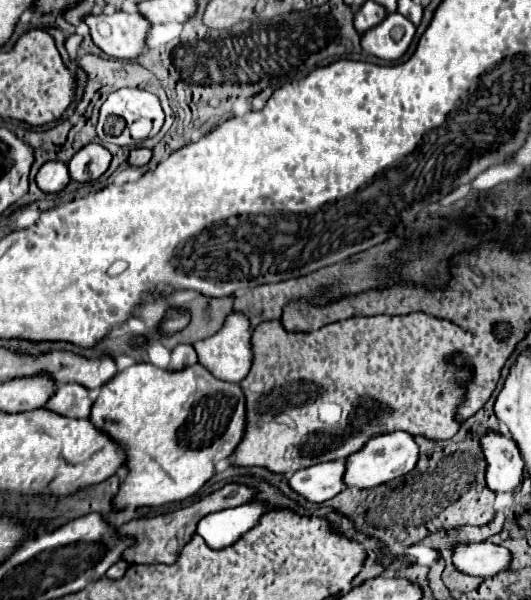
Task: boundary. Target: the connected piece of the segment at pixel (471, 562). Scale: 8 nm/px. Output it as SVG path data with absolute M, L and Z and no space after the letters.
M488 541L454 547L456 569L468 575L478 575L482 579L494 577L500 571L506 571L510 563L512 563L512 553L506 547L492 545Z

